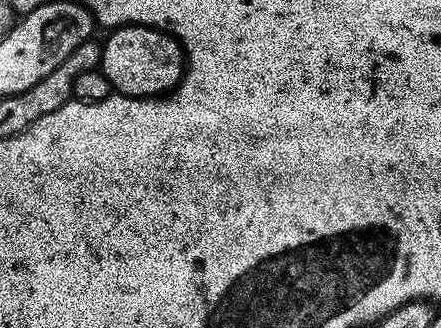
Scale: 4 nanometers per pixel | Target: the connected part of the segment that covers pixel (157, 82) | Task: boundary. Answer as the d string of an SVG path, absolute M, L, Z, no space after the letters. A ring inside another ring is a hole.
M133 23L125 27L114 28L107 40L102 40L103 61L101 69L105 77L109 77L112 88L118 94L128 95L134 99L150 99L166 95L175 90L179 80L183 78L185 56L183 47L178 39L170 31L160 31L157 27L142 27L139 23Z

